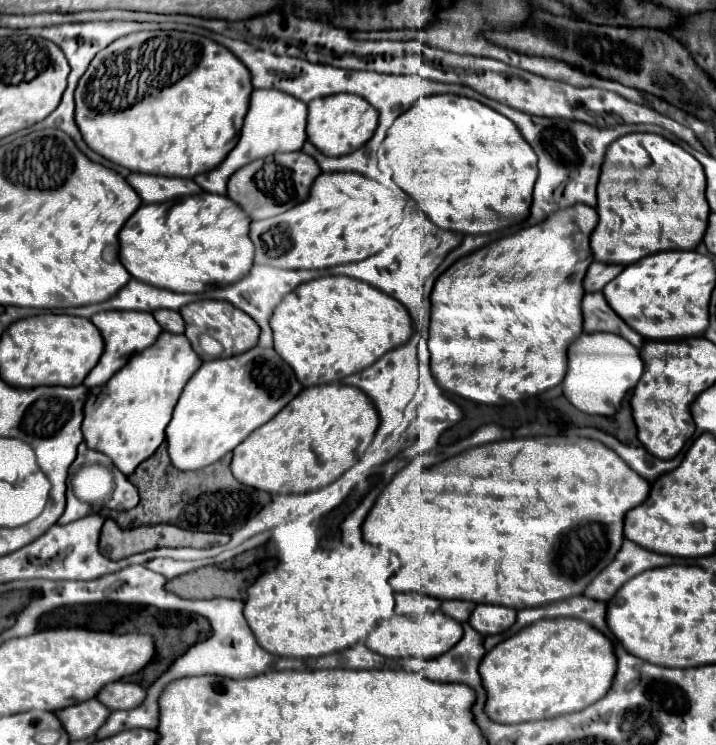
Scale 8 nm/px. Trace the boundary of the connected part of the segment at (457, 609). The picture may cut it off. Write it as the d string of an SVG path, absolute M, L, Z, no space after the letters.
M444 600L440 610L450 618L454 618L456 622L466 622L474 606L476 606L474 602L464 602L464 600Z

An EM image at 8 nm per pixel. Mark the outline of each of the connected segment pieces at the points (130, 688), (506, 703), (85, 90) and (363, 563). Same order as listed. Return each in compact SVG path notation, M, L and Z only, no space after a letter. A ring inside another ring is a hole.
M112 682L112 684L106 684L98 692L96 700L102 702L110 710L130 710L130 708L136 708L144 700L144 696L146 696L146 692L138 684Z
M574 618L534 622L494 646L480 662L482 686L486 690L486 714L498 724L536 722L570 712L580 712L582 708L588 708L608 692L614 674L616 656L612 654L612 642L596 628Z
M144 30L144 32L136 32L124 38L118 38L116 42L112 42L110 46L106 46L100 54L96 54L96 58L92 58L88 70L84 72L84 76L78 82L78 88L74 92L76 98L76 124L82 132L84 142L100 156L104 156L106 160L128 168L130 172L144 172L144 174L160 174L160 176L174 176L180 178L194 178L200 172L210 172L212 168L216 168L228 154L230 150L236 146L240 130L242 130L242 120L248 112L248 102L250 102L250 94L252 94L252 84L250 84L250 74L246 70L246 66L224 46L192 34L192 32L176 32L176 30Z
M358 544L332 550L318 550L308 558L308 564L298 574L286 574L284 568L274 568L262 574L252 586L248 586L244 618L256 636L256 642L270 654L286 658L312 658L340 652L360 640L364 640L370 630L380 622L378 600L374 596L372 584L378 576L388 576L384 572L396 570L400 566L392 552L382 552L372 544Z

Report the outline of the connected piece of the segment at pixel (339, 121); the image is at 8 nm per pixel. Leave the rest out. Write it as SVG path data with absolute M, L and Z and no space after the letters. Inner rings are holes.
M334 94L308 104L308 140L326 156L344 156L366 144L378 126L378 112L356 94Z

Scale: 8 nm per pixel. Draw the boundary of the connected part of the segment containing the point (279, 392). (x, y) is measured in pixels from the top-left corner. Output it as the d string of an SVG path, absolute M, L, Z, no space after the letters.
M254 346L238 356L206 360L184 386L166 428L168 454L174 468L188 472L218 462L250 432L272 420L300 390L302 384L274 348Z

